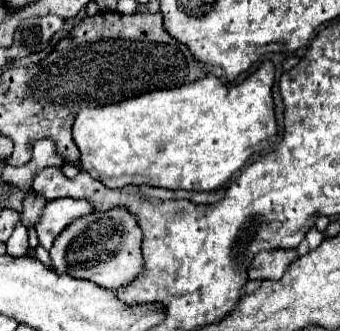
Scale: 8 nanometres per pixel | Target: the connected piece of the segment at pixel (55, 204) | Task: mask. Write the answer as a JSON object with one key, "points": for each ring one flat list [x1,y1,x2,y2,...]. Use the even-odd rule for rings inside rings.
{"points":[[54,199,48,201,38,223,36,223,36,233,38,233,38,241,42,247,50,249,54,237,58,235,58,231,62,231,62,227,70,225,74,219,88,215,94,211,94,205,86,199]]}

